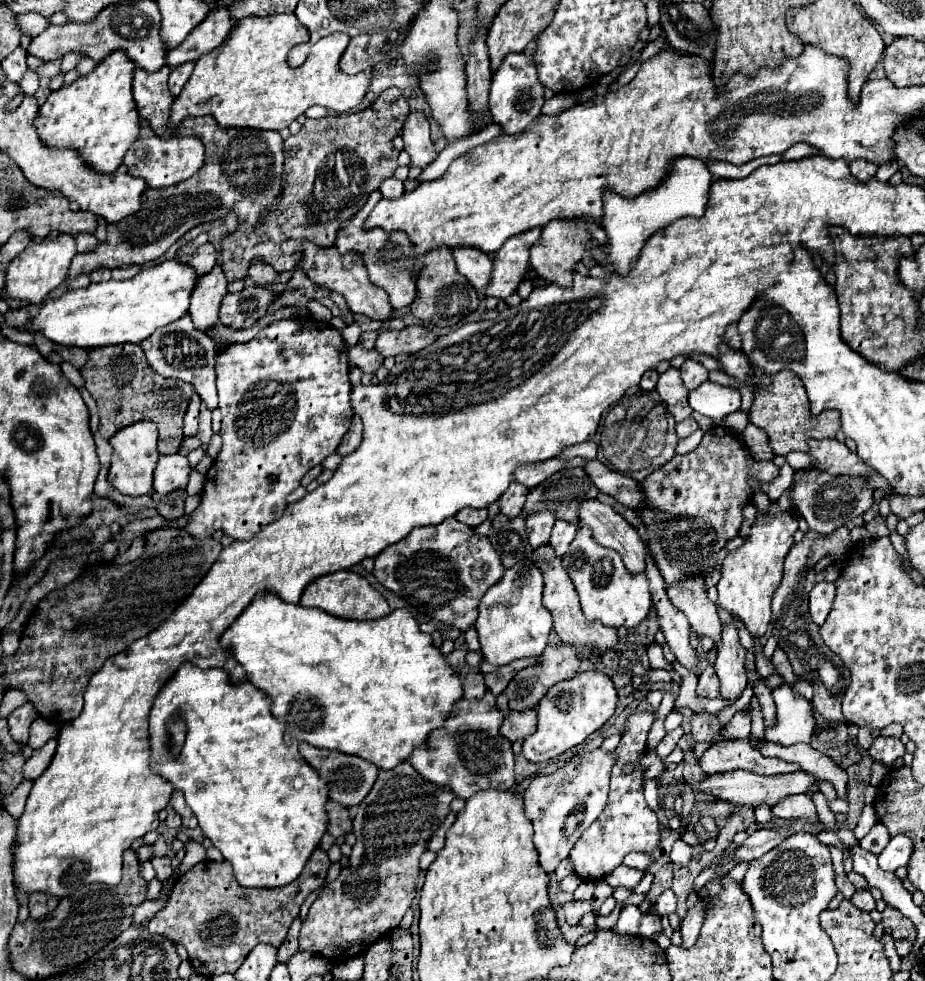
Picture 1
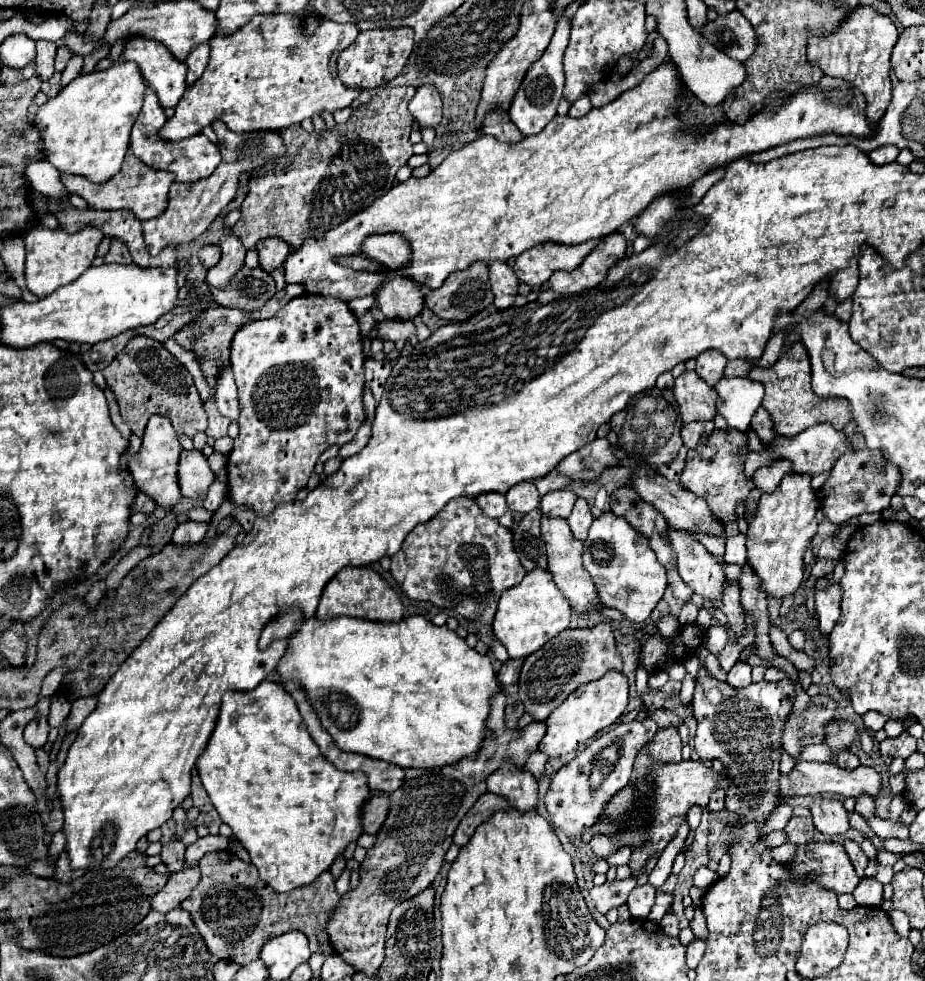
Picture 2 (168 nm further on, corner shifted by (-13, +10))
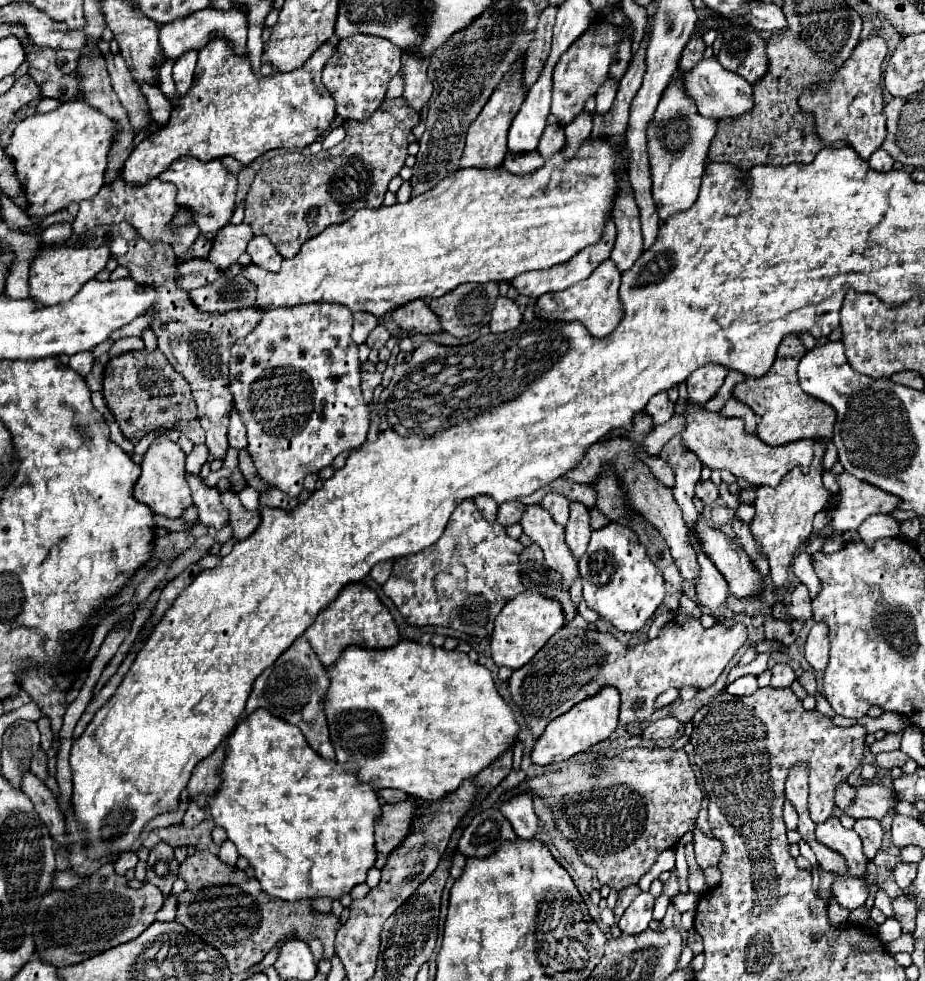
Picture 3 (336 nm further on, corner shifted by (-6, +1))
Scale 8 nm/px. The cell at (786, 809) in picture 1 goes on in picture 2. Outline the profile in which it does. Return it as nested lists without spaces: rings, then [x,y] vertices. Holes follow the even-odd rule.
[[[817,798],[809,806],[813,814],[815,828],[821,834],[831,834],[831,836],[841,836],[849,830],[849,816],[847,810],[839,800],[829,800],[829,798]]]

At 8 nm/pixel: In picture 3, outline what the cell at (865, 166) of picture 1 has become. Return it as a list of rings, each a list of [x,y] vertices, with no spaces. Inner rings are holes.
[[[878,149],[870,155],[868,159],[868,165],[874,169],[874,171],[890,171],[892,165],[894,165],[894,159],[890,159],[890,155],[886,155],[886,151]]]

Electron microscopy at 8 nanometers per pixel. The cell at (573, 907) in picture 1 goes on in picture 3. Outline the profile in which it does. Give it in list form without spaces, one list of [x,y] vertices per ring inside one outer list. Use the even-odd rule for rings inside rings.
[[[630,885],[630,887],[626,887],[626,889],[622,889],[620,893],[618,893],[618,903],[616,903],[616,907],[614,907],[614,917],[616,917],[616,921],[618,921],[618,917],[624,913],[624,909],[634,901],[634,897],[640,893],[640,889],[638,889],[638,885]]]

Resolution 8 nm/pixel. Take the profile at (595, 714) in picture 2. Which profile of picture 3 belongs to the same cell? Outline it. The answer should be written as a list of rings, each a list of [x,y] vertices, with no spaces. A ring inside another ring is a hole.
[[[602,687],[596,695],[580,701],[570,711],[560,715],[558,719],[550,721],[540,739],[536,741],[532,749],[532,761],[536,765],[548,765],[564,761],[576,753],[586,751],[590,745],[596,745],[598,741],[604,741],[610,737],[610,733],[618,725],[618,711],[620,711],[620,695],[616,687]]]

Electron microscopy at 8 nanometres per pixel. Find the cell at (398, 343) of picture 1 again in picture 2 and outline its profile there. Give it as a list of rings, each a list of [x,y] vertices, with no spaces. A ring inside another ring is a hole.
[[[385,320],[379,322],[377,326],[377,334],[381,340],[407,340],[411,338],[411,334],[415,332],[413,322],[403,322],[403,320]]]

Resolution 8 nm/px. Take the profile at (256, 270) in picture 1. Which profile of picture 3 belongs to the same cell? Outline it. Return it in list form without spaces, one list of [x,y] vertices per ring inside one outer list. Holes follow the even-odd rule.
[[[254,237],[248,243],[246,253],[250,255],[252,265],[258,265],[258,267],[262,267],[266,271],[278,271],[282,261],[284,261],[284,257],[274,249],[270,239],[266,239],[266,237]]]

